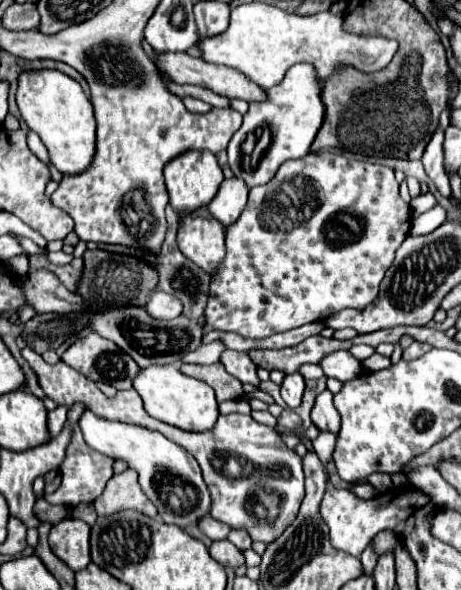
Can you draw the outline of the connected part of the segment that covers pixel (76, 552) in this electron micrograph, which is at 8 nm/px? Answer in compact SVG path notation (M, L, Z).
M64 519L50 531L50 549L72 571L80 571L90 563L90 527L80 519Z

